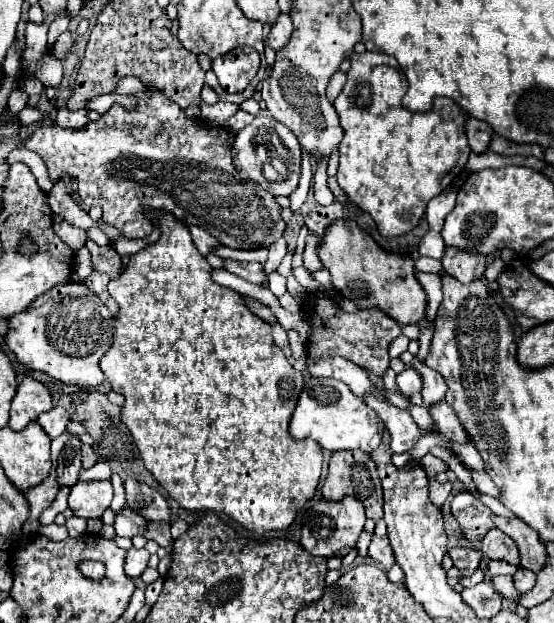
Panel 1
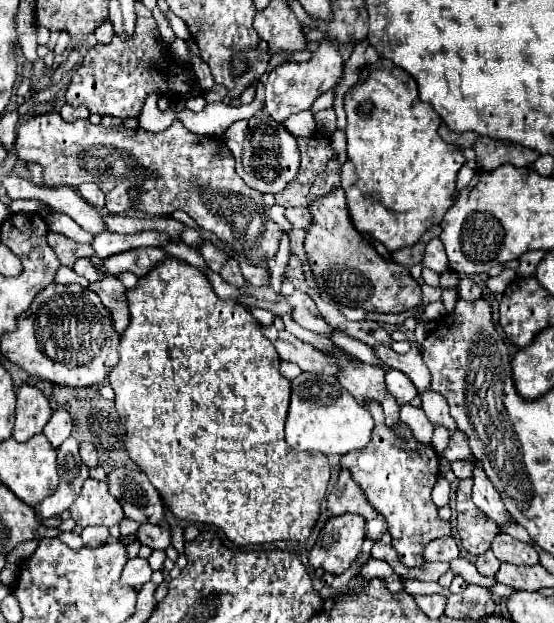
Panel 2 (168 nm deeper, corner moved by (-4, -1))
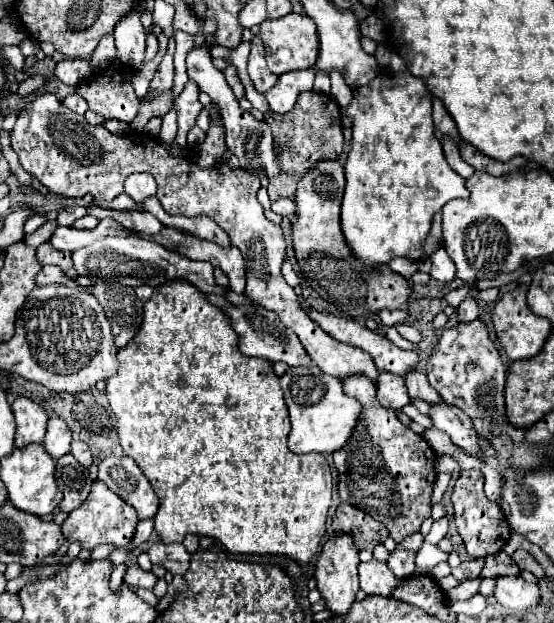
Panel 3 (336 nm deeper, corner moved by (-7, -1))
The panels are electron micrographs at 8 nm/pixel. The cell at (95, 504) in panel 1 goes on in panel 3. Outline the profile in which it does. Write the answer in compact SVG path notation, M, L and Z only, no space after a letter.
M94 481L86 501L78 509L74 509L68 515L68 519L62 523L62 535L70 543L78 541L80 547L88 549L88 551L92 551L96 545L102 545L102 543L112 543L116 549L128 549L130 551L136 523L138 523L136 509L132 509L132 505L120 501L120 497L116 493L112 493L102 481Z

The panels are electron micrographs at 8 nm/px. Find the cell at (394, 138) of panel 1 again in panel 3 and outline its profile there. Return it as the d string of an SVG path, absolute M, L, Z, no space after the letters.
M382 71L370 85L356 89L352 103L342 109L352 117L354 127L352 149L346 161L346 189L340 223L352 257L358 257L368 267L386 265L396 257L406 257L412 261L424 259L424 241L430 233L434 213L452 199L468 197L466 181L446 163L442 145L434 135L430 97L432 95L420 77L414 77L408 71Z

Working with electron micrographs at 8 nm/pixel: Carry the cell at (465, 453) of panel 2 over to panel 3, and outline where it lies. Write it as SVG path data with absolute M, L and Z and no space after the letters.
M440 401L440 405L430 405L428 415L434 421L434 427L444 431L452 439L452 443L456 443L458 447L476 455L478 435L472 429L472 421L464 411L456 409L456 405L448 405L448 403Z

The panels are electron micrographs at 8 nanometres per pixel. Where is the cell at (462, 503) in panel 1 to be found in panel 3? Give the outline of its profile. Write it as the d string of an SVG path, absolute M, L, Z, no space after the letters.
M460 471L454 489L452 489L452 505L454 505L454 523L464 541L464 547L472 559L486 557L502 551L504 543L510 537L510 527L498 503L490 501L484 495L484 477L480 471Z

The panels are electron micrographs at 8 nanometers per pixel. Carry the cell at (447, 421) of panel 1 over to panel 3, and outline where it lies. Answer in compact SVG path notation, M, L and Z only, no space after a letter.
M414 369L412 373L408 373L408 377L404 377L406 381L406 389L410 393L410 397L414 399L424 399L428 403L438 403L440 395L436 393L436 389L432 389L432 385L428 383L426 375L418 369Z

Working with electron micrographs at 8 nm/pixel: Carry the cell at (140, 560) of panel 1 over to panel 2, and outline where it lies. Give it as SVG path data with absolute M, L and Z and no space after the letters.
M135 557L135 559L127 561L123 575L121 575L121 583L139 589L141 585L145 585L151 579L151 573L153 573L153 569L149 567L149 561L143 557Z

